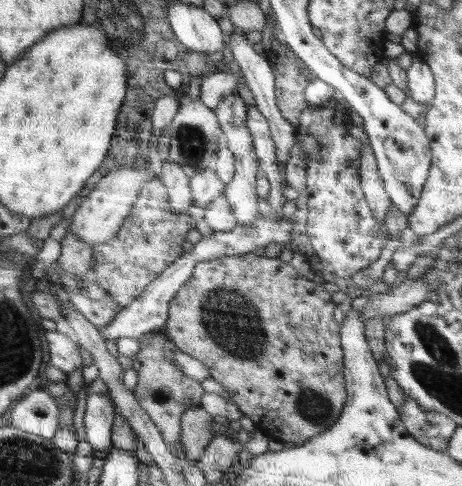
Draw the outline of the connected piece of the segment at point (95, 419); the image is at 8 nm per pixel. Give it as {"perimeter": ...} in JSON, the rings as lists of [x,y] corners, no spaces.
{"perimeter":[[[95,393],[86,397],[86,410],[83,417],[85,441],[95,454],[111,453],[113,447],[114,417],[112,399],[105,393]]]}

